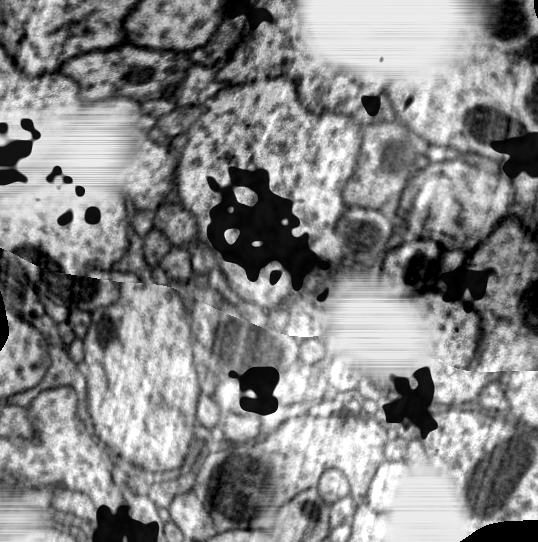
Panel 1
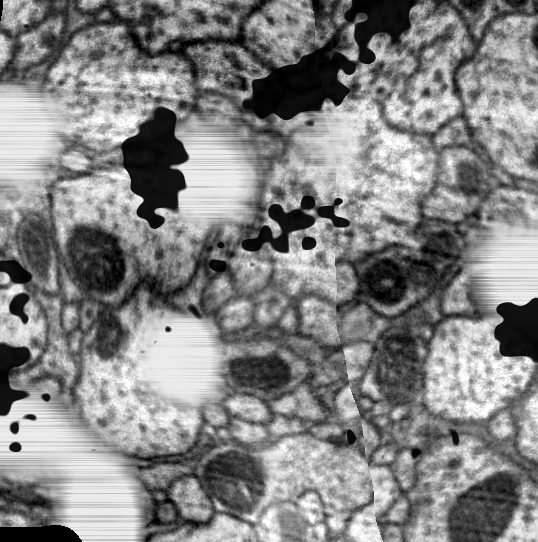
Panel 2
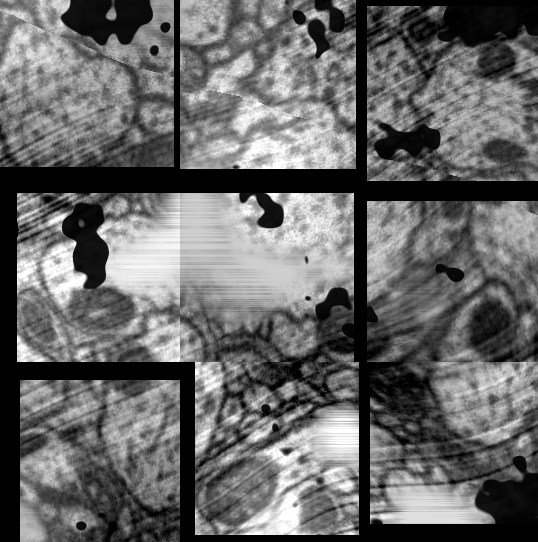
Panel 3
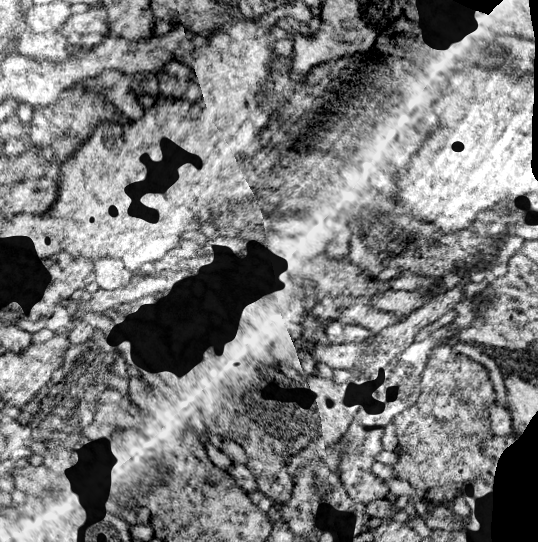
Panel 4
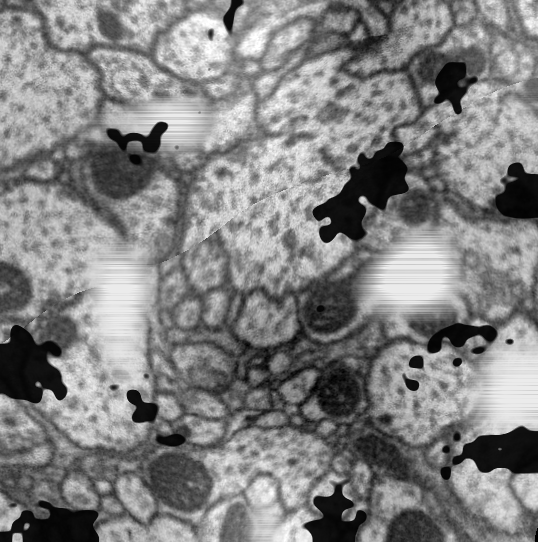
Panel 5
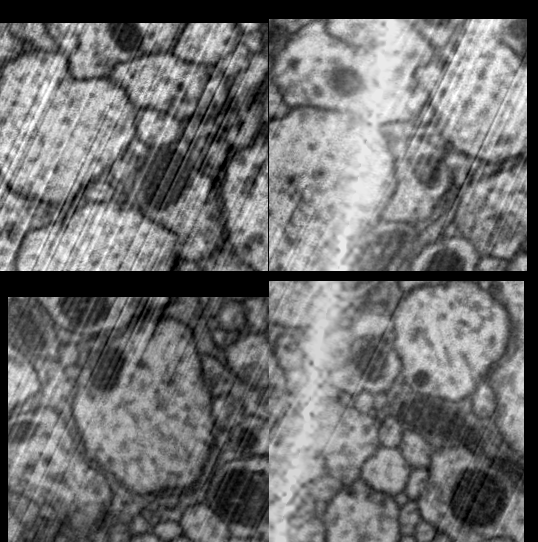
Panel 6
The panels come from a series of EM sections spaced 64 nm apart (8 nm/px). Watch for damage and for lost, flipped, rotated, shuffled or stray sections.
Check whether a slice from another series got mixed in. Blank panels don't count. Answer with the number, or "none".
4

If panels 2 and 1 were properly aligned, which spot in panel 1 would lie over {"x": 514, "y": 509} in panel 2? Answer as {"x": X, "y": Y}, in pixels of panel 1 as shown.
{"x": 517, "y": 479}

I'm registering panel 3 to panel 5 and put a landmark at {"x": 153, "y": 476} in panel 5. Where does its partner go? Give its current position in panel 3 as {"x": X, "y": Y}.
{"x": 211, "y": 504}

